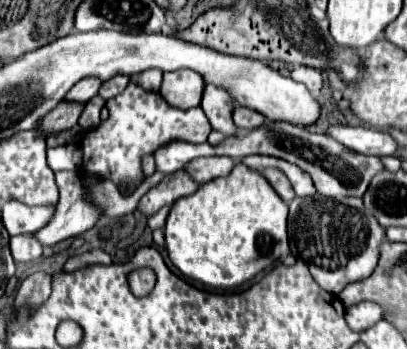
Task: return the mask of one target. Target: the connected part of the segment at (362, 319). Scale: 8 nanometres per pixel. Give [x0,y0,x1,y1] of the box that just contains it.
[346,302,384,332]

